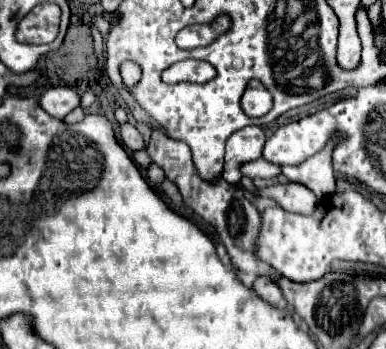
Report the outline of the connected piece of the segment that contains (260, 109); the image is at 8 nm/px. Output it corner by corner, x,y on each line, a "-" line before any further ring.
250,80
248,90
242,96
242,110
248,116
264,116
270,110
270,104
272,104
270,92
266,92
266,88
262,88
258,80

